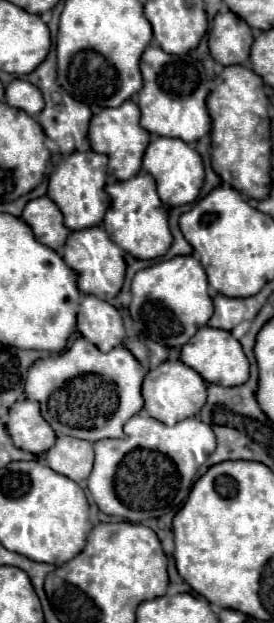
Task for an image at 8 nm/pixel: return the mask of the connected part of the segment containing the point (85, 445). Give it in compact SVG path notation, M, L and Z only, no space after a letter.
M59 436L55 440L55 444L45 452L45 464L51 470L55 470L55 472L59 472L75 482L85 480L93 468L93 444L87 440L75 440L73 436Z

